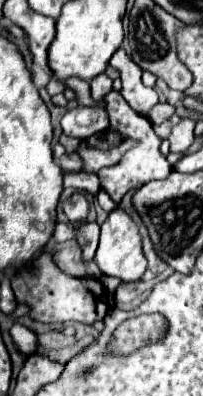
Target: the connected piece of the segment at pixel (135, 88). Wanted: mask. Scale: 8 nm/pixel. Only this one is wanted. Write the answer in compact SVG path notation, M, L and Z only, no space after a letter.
M119 48L113 58L111 58L111 66L117 68L121 72L121 80L123 80L123 88L121 88L121 96L129 102L129 106L133 106L133 110L137 110L139 114L149 114L149 110L159 102L159 96L153 88L143 86L141 82L141 74L143 70L131 62L131 58L125 54L123 48Z

